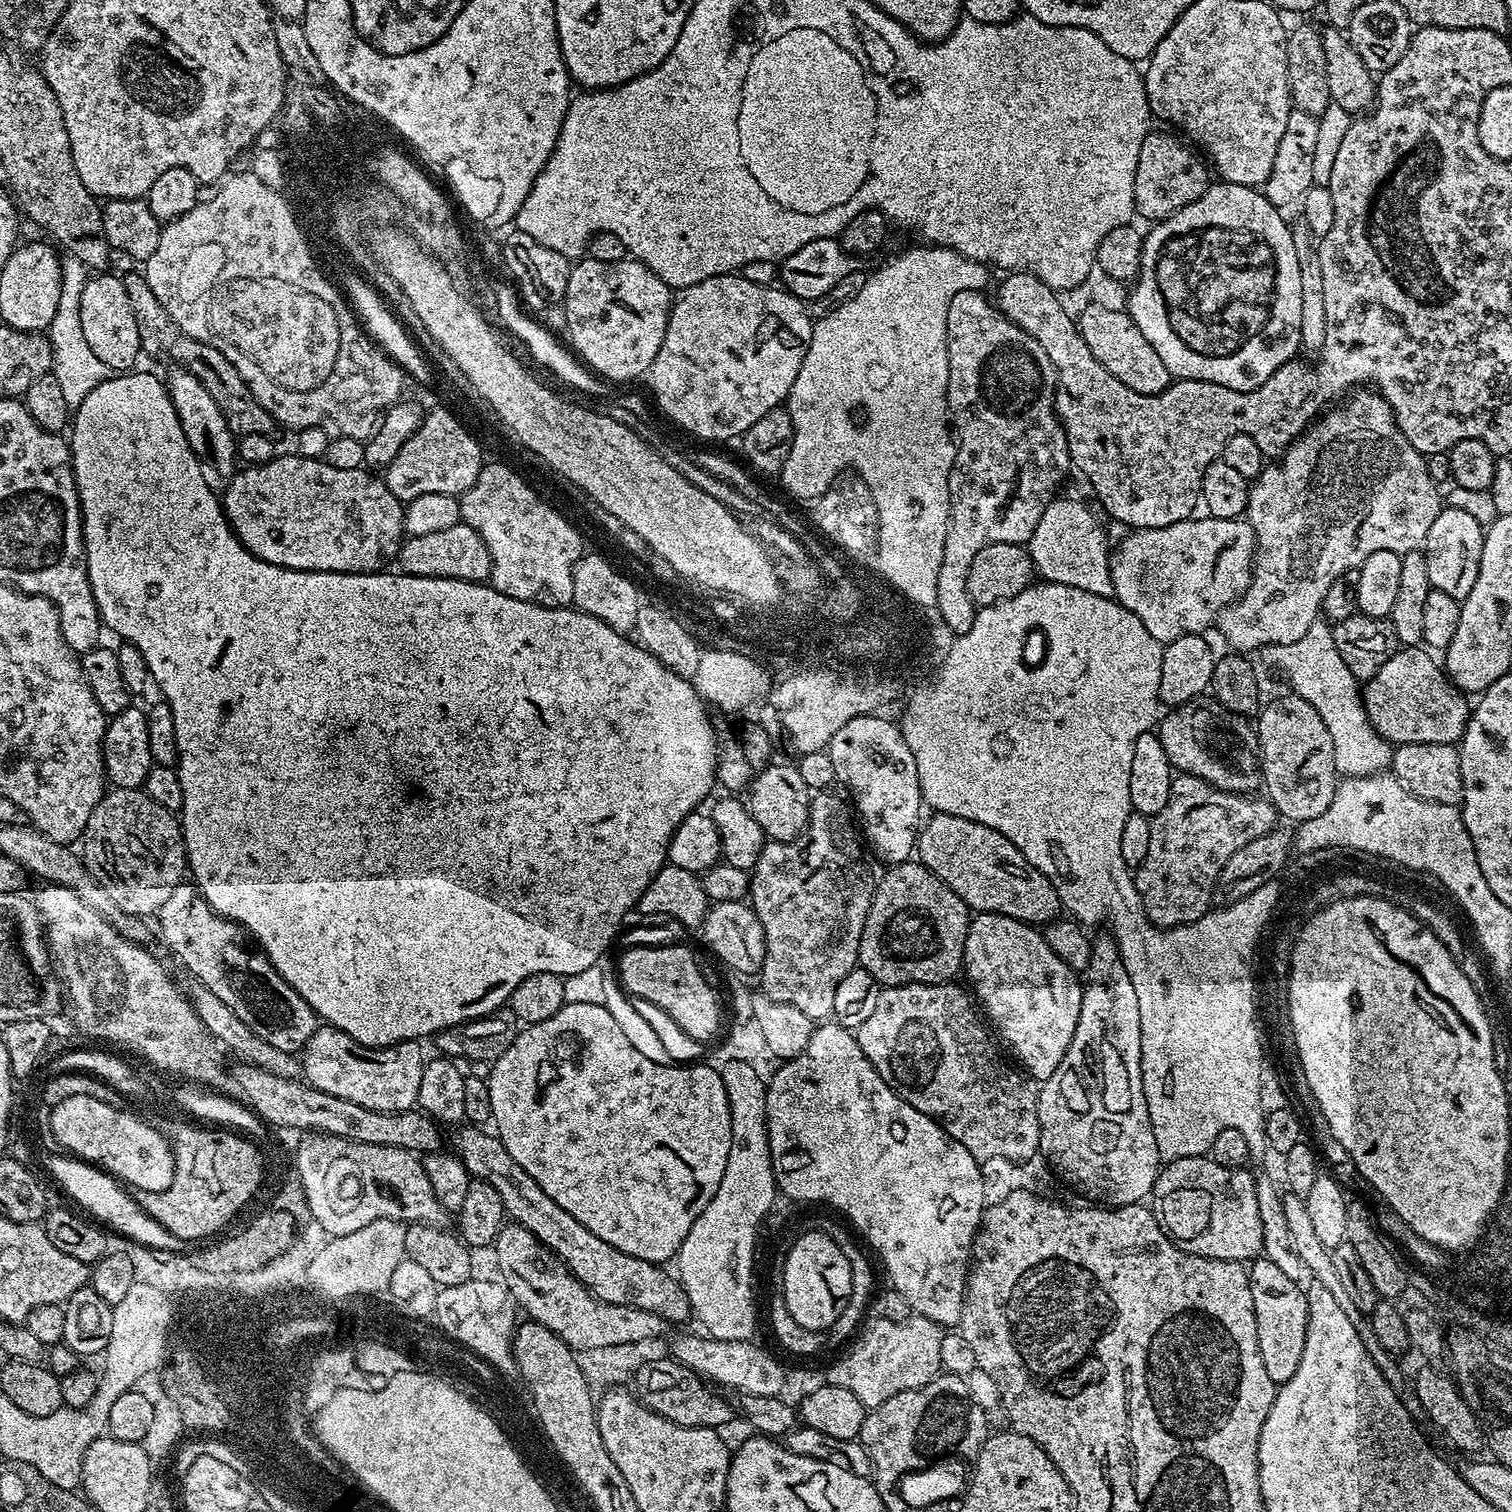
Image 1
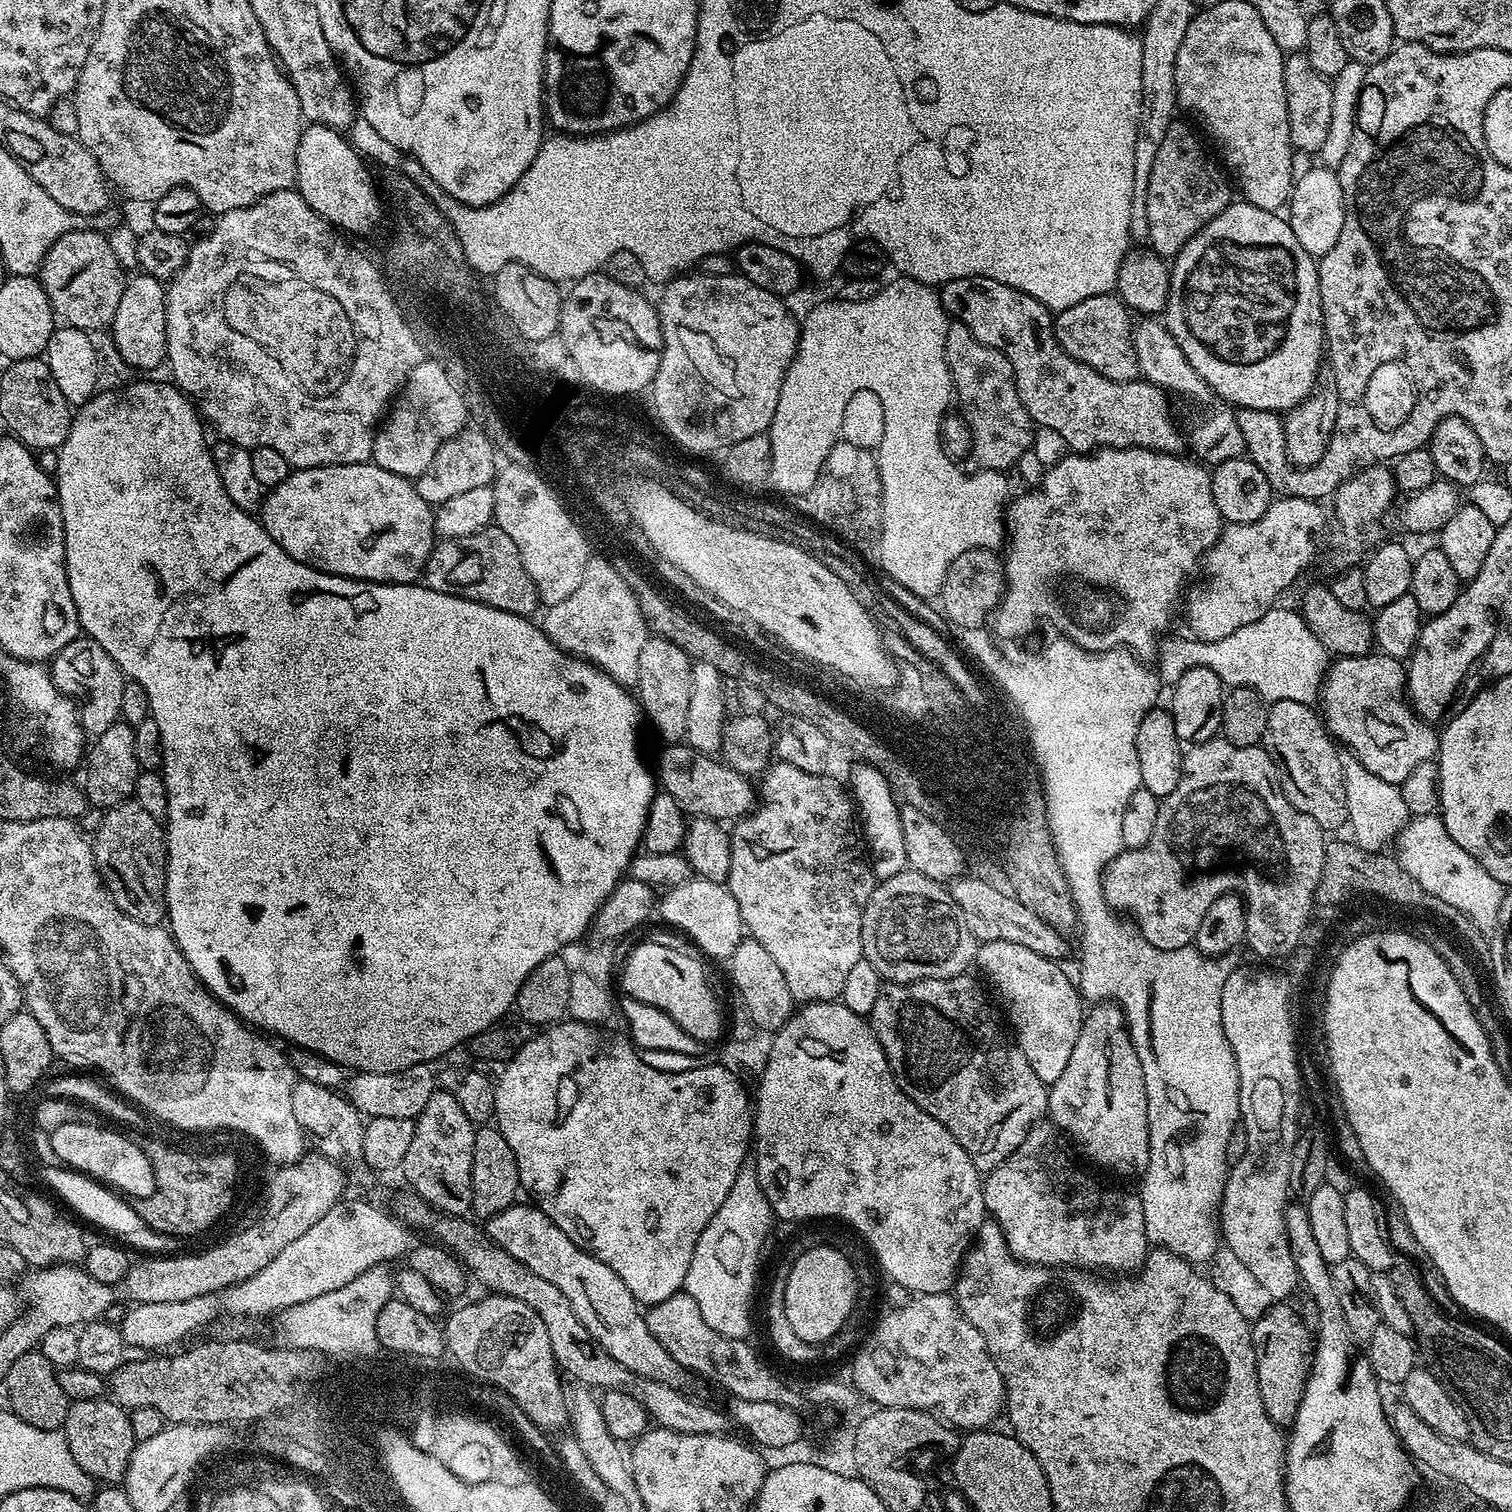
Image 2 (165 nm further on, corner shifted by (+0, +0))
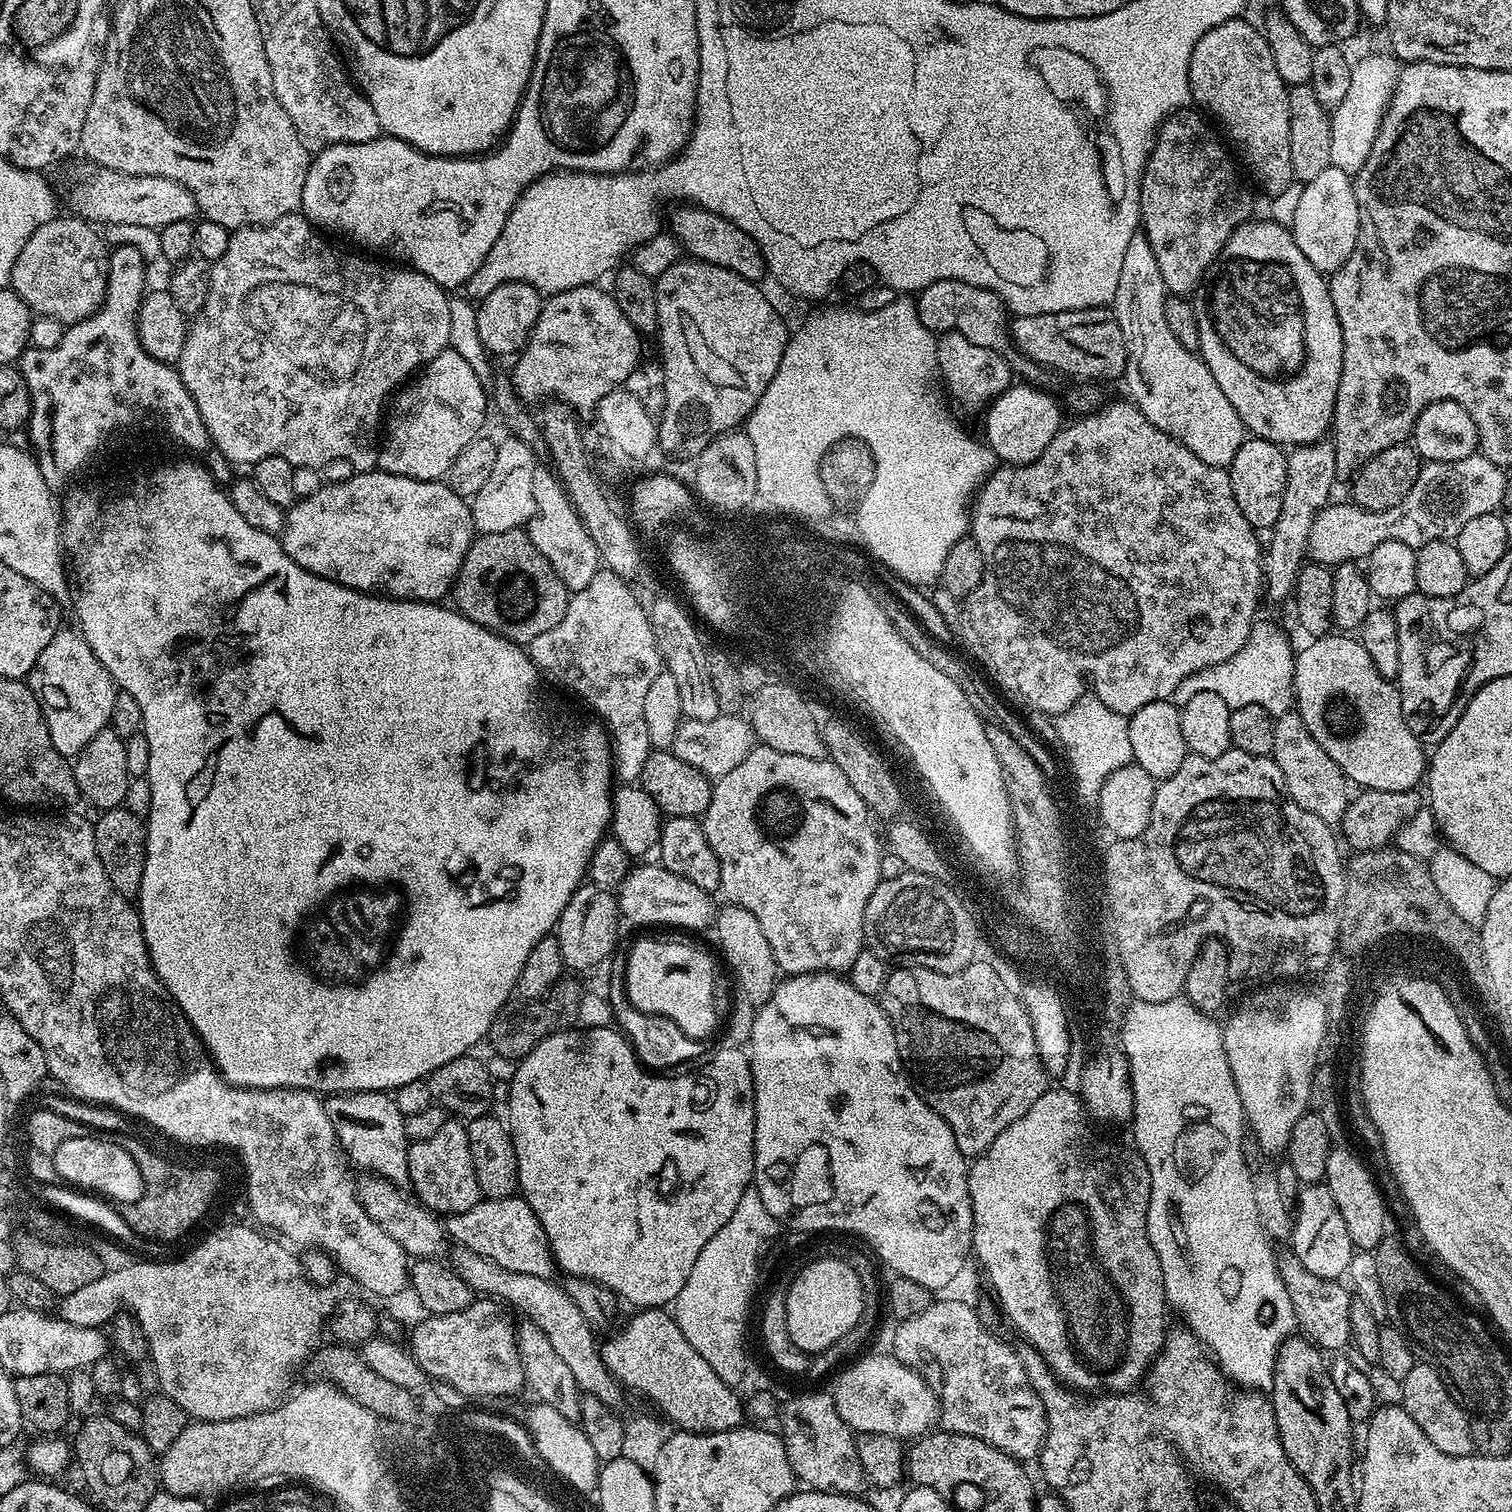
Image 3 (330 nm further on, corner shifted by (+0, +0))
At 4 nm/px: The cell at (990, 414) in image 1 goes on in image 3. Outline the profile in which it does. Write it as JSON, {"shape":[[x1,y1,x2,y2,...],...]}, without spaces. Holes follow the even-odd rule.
{"shape":[[941,332,936,341,936,366,948,392,964,408,987,409,1013,383,1014,373,1003,355,986,346,977,346,961,332]]}

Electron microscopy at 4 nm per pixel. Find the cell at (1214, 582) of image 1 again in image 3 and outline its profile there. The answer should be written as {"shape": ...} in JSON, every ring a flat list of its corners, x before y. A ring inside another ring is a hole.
{"shape":[[1479,454,1449,464,1425,463,1414,486,1410,486,1410,494,1390,510,1371,512,1351,502,1332,502,1323,508,1308,538,1311,559,1335,566,1363,561,1381,542,1406,542,1406,546,1417,549,1435,540,1455,541,1466,522,1503,505,1508,479,1505,469]]}

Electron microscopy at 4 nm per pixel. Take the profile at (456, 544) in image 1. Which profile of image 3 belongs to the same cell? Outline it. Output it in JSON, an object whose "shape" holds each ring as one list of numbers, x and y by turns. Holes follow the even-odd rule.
{"shape":[[524,528,506,530,502,534,477,535,462,562,450,596,451,599,456,599,455,611,470,618,470,622,489,628,502,638,521,646,527,646,534,638,538,638,538,634,546,634,546,630,558,626,558,622,562,622,562,618,566,615,570,599,569,590,562,582,562,578,558,578,554,566,546,562,538,546,530,542]]}

